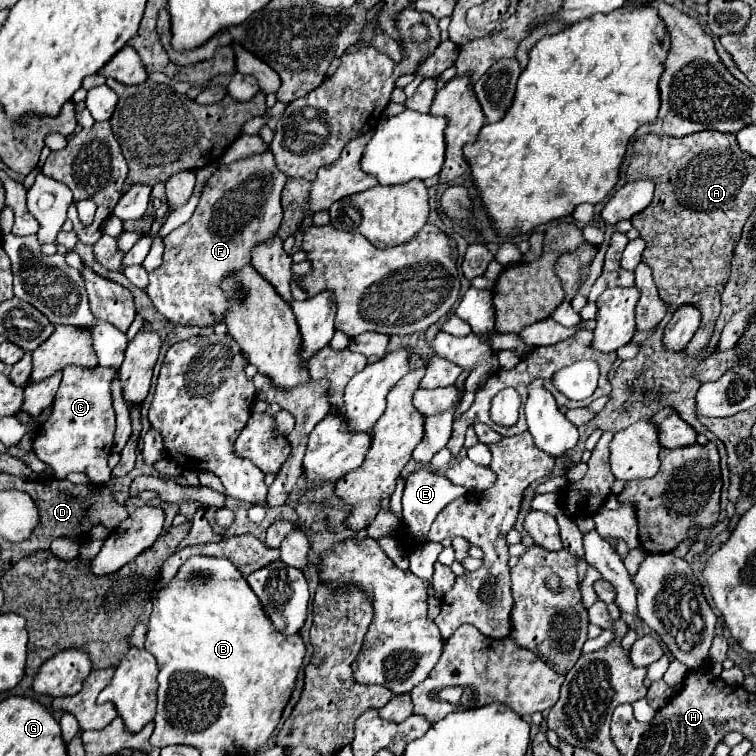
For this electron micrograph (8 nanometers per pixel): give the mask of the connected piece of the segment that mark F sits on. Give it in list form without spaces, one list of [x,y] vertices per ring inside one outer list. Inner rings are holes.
[[[263,152],[245,160],[237,160],[233,164],[219,166],[209,178],[207,188],[201,194],[201,200],[189,222],[173,230],[163,238],[165,254],[163,264],[149,272],[149,284],[145,288],[147,296],[155,304],[155,308],[173,324],[195,324],[195,326],[217,326],[227,316],[229,308],[241,304],[243,292],[237,290],[233,296],[227,296],[221,290],[221,282],[239,272],[241,268],[251,264],[251,252],[257,244],[271,240],[281,224],[283,208],[281,208],[281,190],[285,186],[285,174],[277,170],[275,158],[271,152]]]

